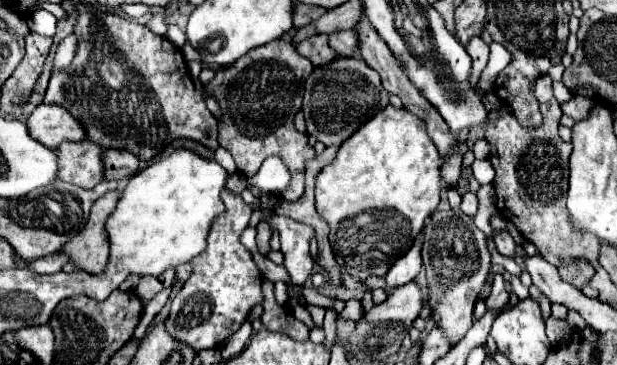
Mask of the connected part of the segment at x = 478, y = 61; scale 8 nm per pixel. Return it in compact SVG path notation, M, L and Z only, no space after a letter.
M473 36L471 42L465 46L467 54L473 58L473 70L471 70L471 84L475 86L481 72L485 70L487 66L487 60L489 60L489 46L479 38L479 36Z

